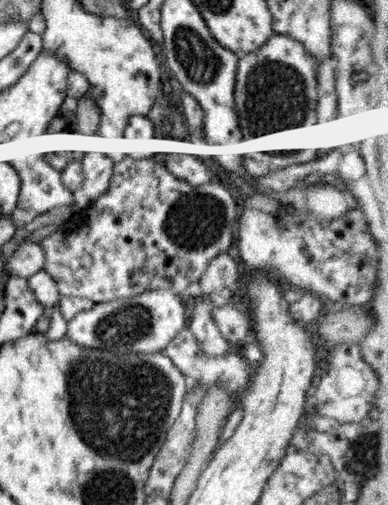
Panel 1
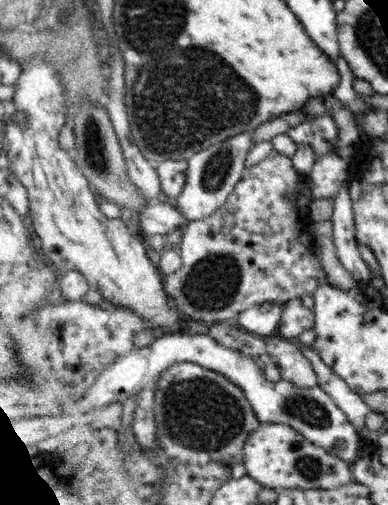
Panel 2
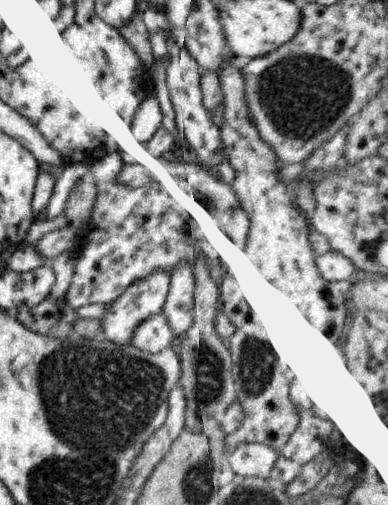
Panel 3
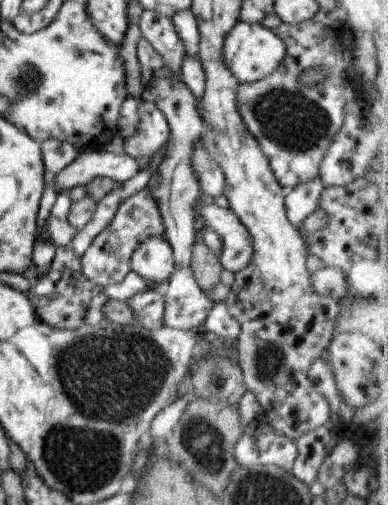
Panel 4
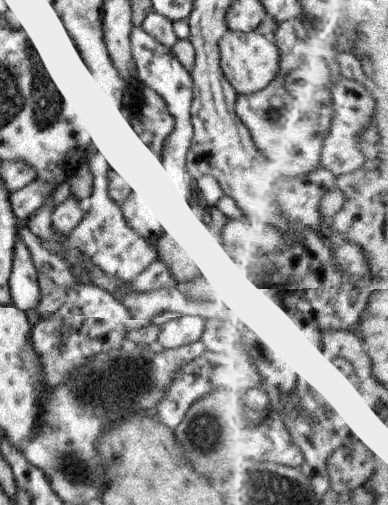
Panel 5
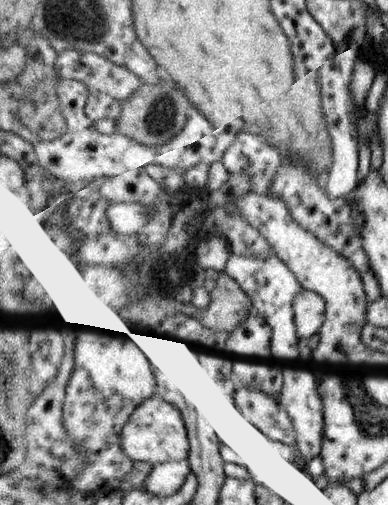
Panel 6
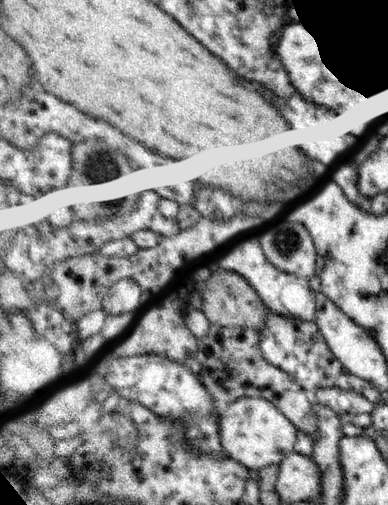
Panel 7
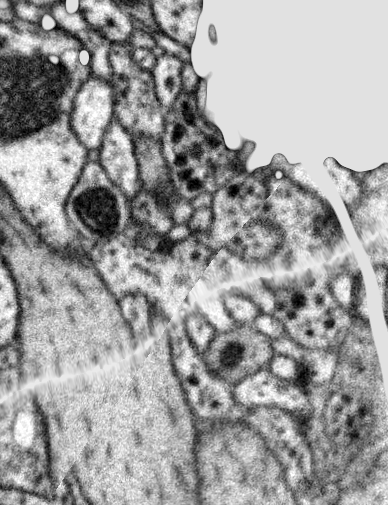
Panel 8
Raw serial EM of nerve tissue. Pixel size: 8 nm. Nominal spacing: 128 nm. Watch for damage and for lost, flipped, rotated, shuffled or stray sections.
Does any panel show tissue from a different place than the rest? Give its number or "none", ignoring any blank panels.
none

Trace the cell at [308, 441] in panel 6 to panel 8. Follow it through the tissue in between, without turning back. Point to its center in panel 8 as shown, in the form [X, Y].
[93, 110]

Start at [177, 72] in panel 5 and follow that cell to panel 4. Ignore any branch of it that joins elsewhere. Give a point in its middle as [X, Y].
[174, 184]

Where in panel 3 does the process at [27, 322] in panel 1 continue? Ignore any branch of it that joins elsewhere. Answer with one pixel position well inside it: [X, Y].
[27, 289]

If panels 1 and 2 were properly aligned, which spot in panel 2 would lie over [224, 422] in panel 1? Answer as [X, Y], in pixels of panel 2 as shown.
[79, 136]

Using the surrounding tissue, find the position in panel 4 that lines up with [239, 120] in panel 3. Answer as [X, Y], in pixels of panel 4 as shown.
[231, 135]

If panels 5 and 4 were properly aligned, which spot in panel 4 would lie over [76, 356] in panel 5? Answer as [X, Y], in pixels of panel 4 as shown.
[78, 341]

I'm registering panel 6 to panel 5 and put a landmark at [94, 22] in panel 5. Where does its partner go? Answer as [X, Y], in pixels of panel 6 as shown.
[338, 432]

